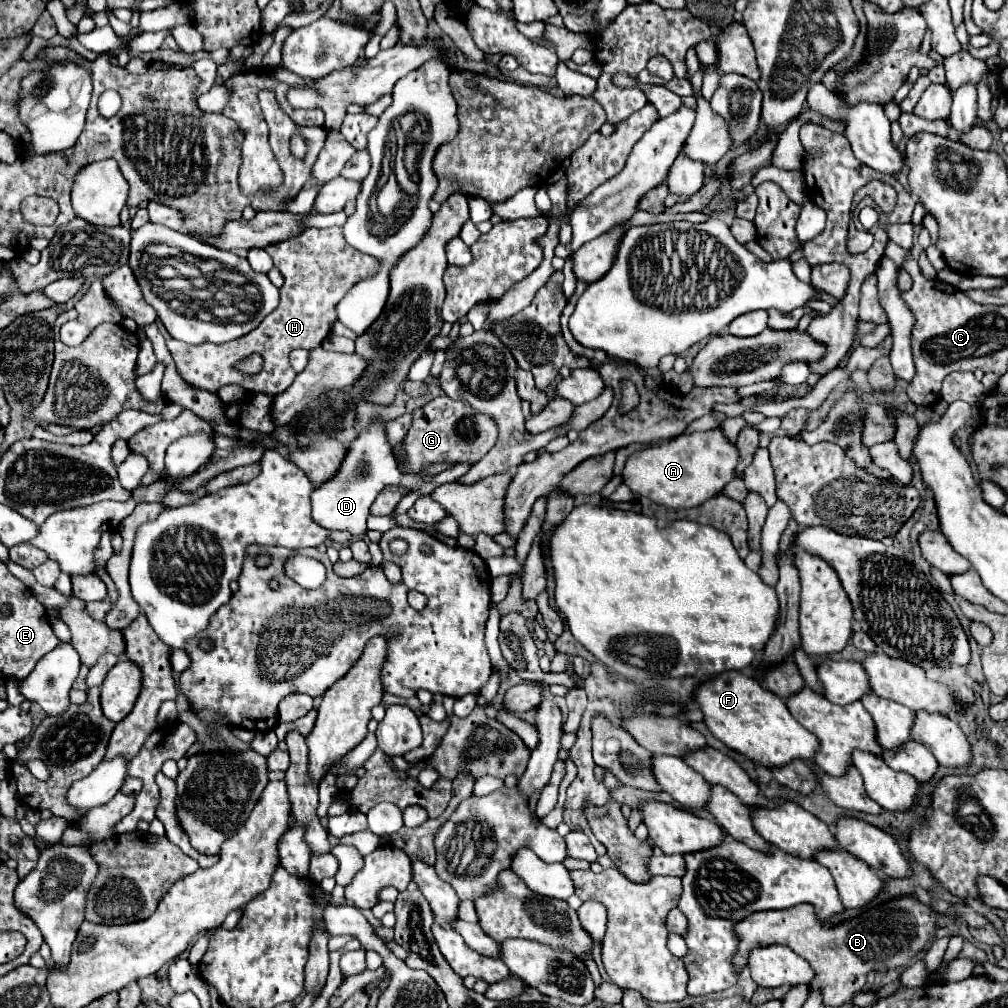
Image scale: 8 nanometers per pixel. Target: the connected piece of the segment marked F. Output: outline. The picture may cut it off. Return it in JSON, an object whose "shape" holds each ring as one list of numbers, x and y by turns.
{"shape":[[725,672,719,678,703,682,703,690,695,694,695,700,705,714,705,724,711,734,749,760,765,768,783,768,795,758,815,762,819,740,795,722,783,698,775,698,775,694,763,690,755,678,741,672]]}

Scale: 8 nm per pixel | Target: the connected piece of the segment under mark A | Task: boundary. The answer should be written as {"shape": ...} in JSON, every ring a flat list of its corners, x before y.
{"shape":[[717,428,709,432,683,434,667,444,633,452,625,462,621,478,631,492,641,494,651,502,665,506,667,510,687,510,701,506,703,502,719,494,733,480,737,462,737,446,731,444]]}

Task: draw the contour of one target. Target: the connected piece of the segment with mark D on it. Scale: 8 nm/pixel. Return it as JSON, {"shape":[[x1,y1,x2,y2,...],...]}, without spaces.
{"shape":[[371,420,367,428,363,428,347,446,347,454,337,474,311,492,311,518,325,530,345,530,353,536,363,536,367,532,365,522,371,504,375,502,377,494,391,484,403,484,403,474,397,468,397,460,393,458,385,424]]}

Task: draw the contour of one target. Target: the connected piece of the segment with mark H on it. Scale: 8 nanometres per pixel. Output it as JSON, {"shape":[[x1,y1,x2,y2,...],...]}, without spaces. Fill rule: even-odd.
{"shape":[[342,227,307,228,299,236,291,236,283,242,269,244,265,248,275,262,275,268,283,274,285,284,281,288,281,302,271,312,255,332,239,340,231,340,227,344,209,342,190,345,170,338,166,341,179,374,195,388,209,390,217,394,217,390,225,384,239,384,245,390,259,390,263,394,281,394,295,380,295,370,289,364,289,354,295,348,317,348,329,336,337,312,335,306,347,294,347,290,359,282,359,276,373,274,379,268,379,261,371,258,353,246,349,246,343,238],[251,354,259,354,263,358,263,370,259,374,245,374,237,370,237,364]]}

